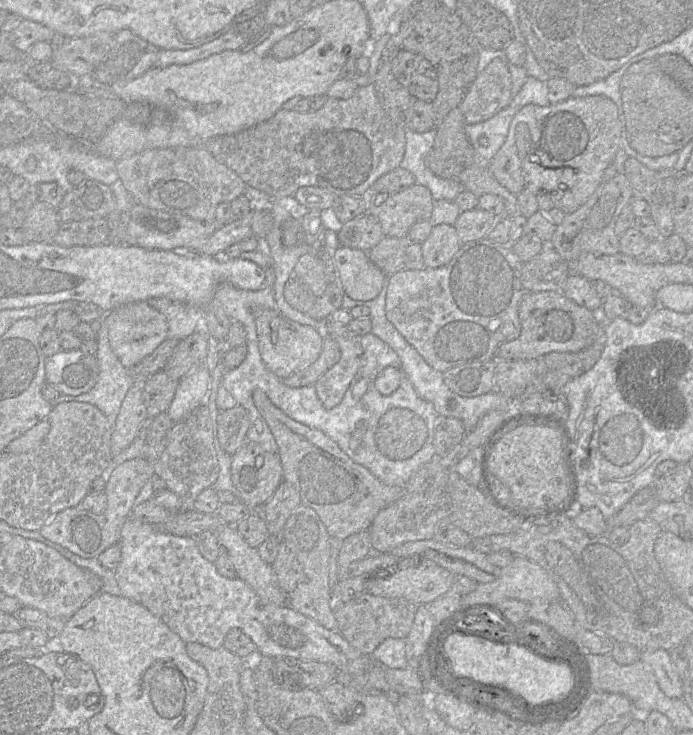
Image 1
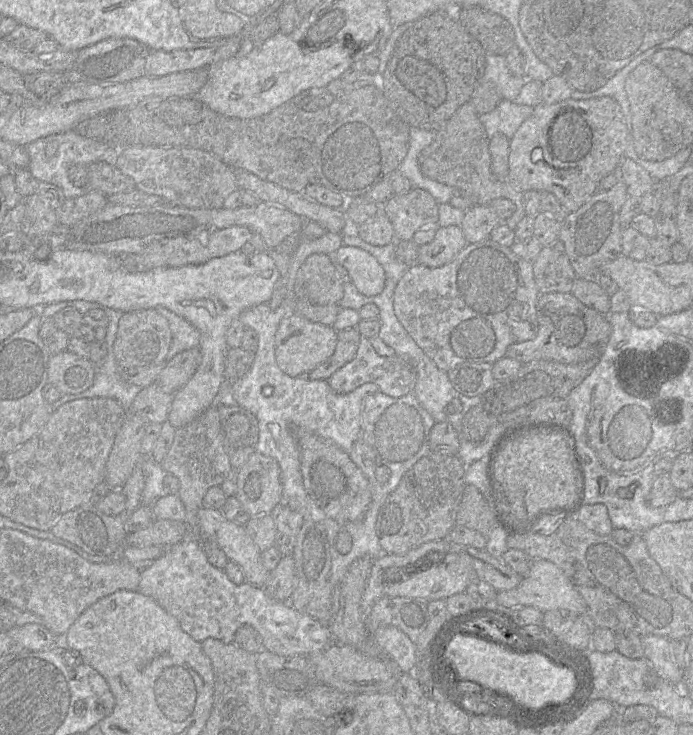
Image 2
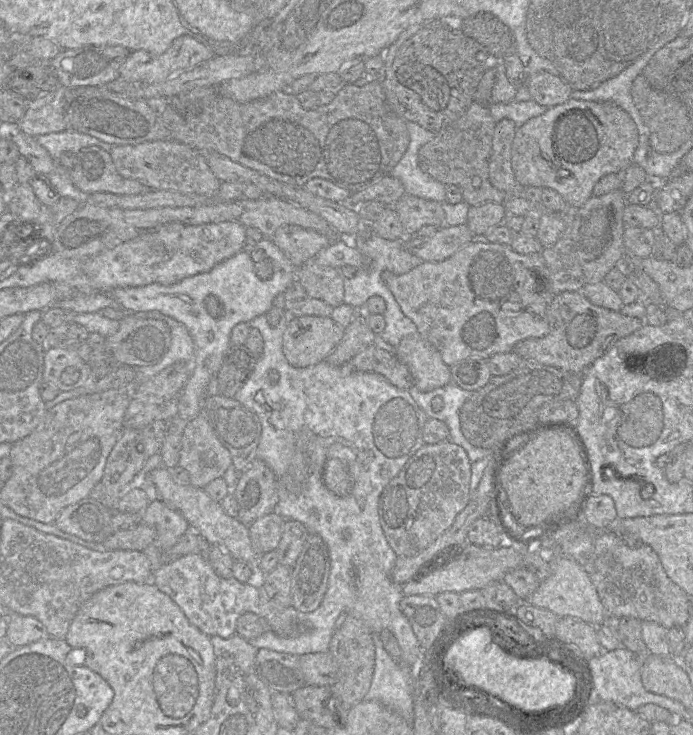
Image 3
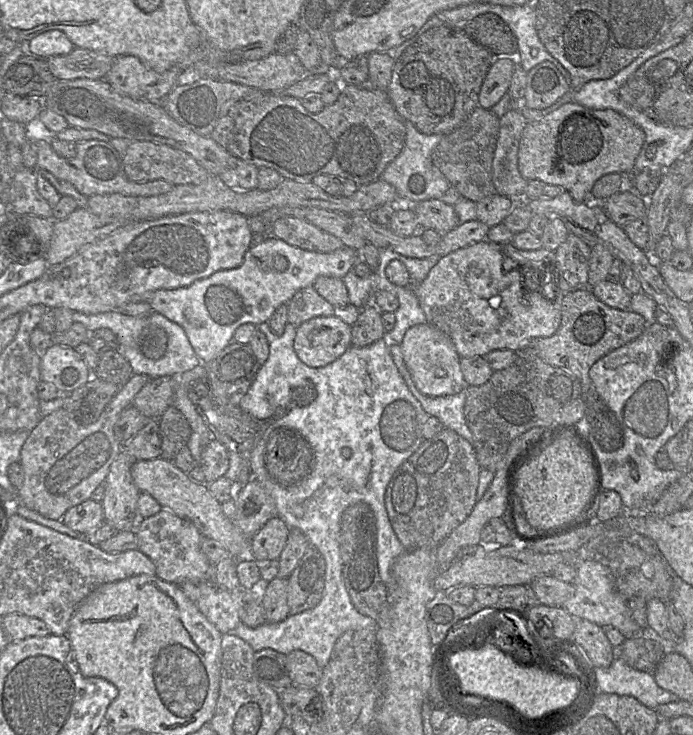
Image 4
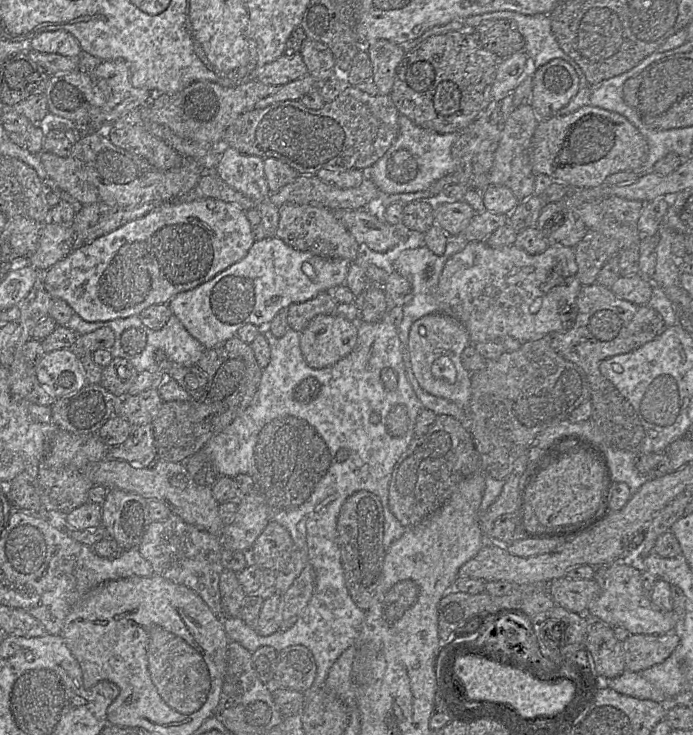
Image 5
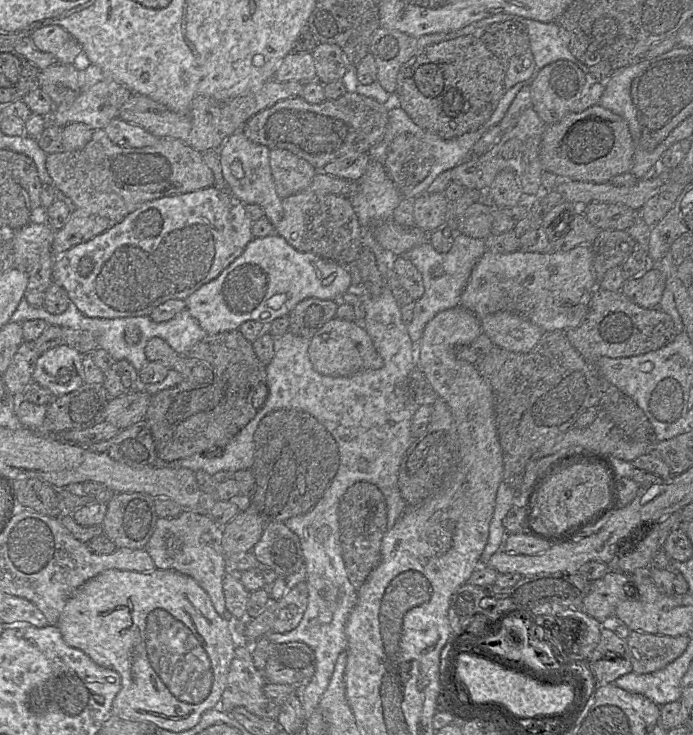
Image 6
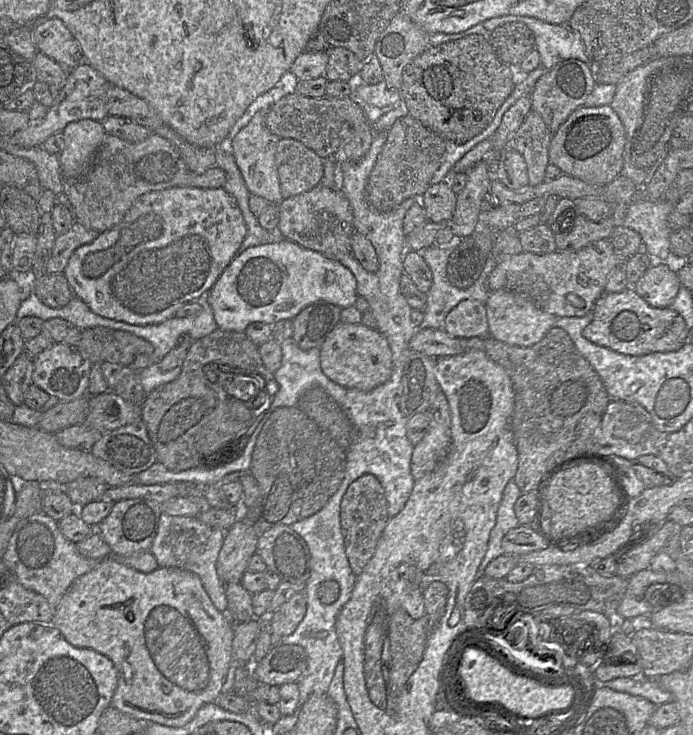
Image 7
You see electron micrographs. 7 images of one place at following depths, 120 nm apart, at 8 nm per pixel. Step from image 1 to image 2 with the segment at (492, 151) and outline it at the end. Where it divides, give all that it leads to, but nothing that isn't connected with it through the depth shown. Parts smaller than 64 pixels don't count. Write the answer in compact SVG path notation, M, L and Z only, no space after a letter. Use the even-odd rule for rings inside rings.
M502 99L493 111L479 115L479 119L490 139L503 134L510 140L533 110L534 107Z

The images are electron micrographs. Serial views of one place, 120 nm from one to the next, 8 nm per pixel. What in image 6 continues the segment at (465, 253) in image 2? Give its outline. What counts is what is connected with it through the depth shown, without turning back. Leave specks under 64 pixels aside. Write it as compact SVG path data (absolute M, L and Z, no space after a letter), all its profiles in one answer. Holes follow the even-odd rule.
M589 245L567 252L495 253L487 250L473 267L461 294L459 306L482 319L500 311L511 312L540 327L544 332L579 327L598 286L592 269L593 254Z

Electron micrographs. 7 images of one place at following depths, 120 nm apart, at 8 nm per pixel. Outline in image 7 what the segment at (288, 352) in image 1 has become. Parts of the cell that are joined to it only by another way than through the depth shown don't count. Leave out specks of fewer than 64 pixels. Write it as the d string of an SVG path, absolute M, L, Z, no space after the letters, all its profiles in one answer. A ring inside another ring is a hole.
M339 322L319 348L322 372L333 382L352 389L370 391L386 382L393 369L387 339L377 330L360 323Z

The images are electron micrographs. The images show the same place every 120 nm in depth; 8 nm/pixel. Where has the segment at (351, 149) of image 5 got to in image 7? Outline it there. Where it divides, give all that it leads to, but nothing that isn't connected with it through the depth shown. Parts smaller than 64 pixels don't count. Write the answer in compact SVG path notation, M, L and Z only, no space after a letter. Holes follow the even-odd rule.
M298 93L290 94L272 104L266 116L266 126L280 139L291 138L303 143L320 158L333 157L364 128L370 128L364 106L351 98L311 98Z

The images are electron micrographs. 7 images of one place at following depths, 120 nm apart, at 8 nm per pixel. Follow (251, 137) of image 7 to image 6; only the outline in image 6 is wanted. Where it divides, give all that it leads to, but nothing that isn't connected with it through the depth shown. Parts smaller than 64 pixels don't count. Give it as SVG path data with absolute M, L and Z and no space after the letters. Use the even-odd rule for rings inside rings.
M237 131L226 139L218 150L222 175L227 189L244 205L257 204L264 210L264 214L274 226L283 218L282 199L278 196L270 167L270 149L264 145L251 142L242 131ZM239 162L244 170L242 179L237 179L232 174L231 166Z

